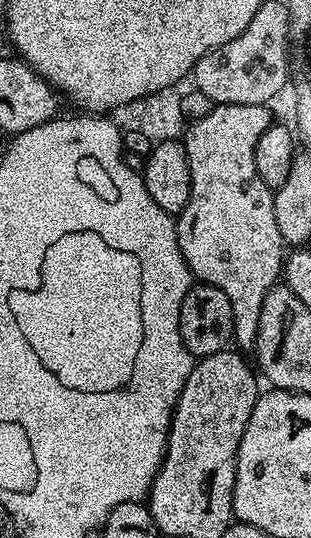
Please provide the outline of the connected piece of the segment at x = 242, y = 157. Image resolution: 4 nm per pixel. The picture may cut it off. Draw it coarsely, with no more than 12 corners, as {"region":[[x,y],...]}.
{"region":[[216,104],[184,135],[176,218],[195,281],[255,347],[284,245],[256,174],[265,104]]}

